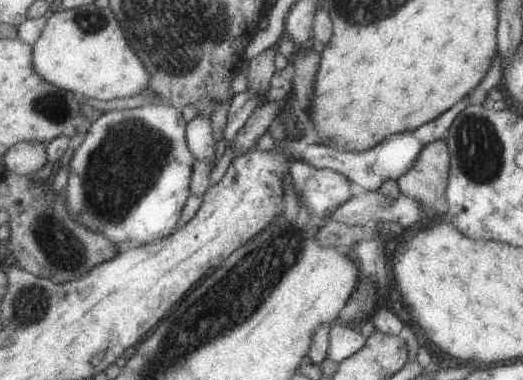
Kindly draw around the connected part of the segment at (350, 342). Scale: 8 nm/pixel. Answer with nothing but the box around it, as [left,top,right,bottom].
[325,324,365,363]

